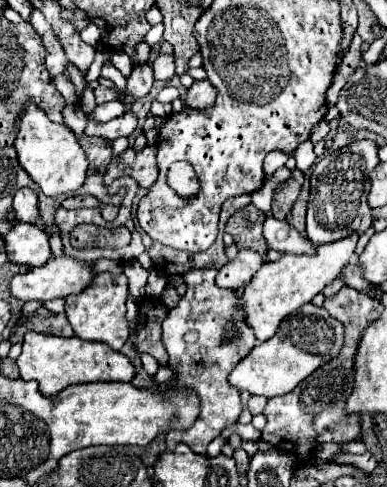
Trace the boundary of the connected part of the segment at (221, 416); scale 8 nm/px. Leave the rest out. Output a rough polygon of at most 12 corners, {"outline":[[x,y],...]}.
{"outline":[[191,269],[163,321],[171,385],[193,389],[193,431],[167,433],[199,455],[237,423],[227,383],[255,347],[237,293]]}

